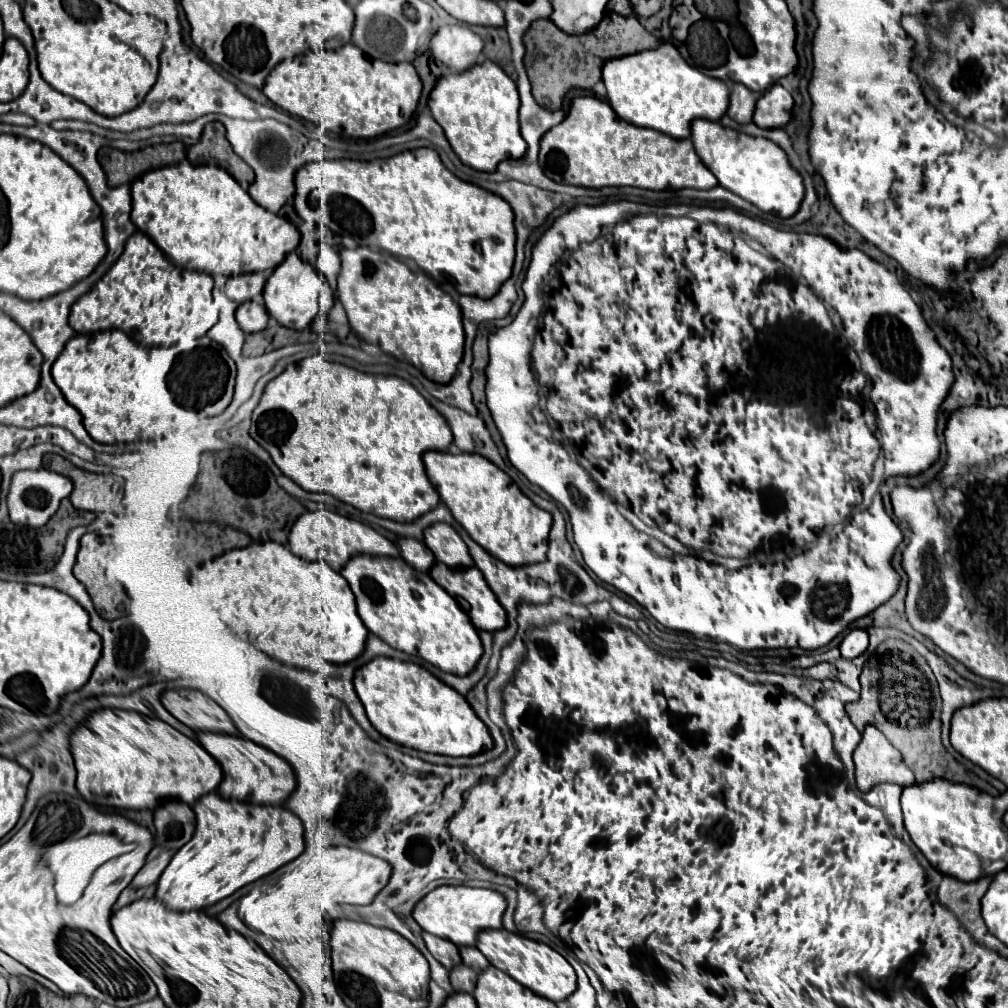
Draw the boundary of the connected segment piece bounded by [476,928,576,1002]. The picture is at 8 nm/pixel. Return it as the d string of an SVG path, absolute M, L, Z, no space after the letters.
M500 928L500 930L480 932L476 948L480 948L480 952L488 958L488 962L492 966L500 968L502 972L512 976L522 986L530 988L532 992L536 992L552 1002L560 1002L576 990L574 968L566 962L564 956L560 956L556 950L552 950L550 946L546 946L542 942L530 940L526 936L520 936L520 934L514 934L514 932Z

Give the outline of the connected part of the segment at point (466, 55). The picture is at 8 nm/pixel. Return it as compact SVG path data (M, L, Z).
M442 26L430 44L432 56L452 72L464 72L472 68L478 62L482 48L482 38L466 26Z

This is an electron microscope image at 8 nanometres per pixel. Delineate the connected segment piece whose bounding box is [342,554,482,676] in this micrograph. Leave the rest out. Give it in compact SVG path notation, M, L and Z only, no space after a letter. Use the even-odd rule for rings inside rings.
M354 556L342 576L348 580L364 626L410 656L420 656L444 672L464 676L474 670L482 656L482 642L470 618L460 610L458 602L444 592L426 572L416 572L402 558Z

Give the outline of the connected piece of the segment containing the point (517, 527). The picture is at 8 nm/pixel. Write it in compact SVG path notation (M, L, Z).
M426 452L424 464L442 502L474 542L510 566L528 566L546 560L552 516L524 496L498 466L480 454L454 456L448 452Z

